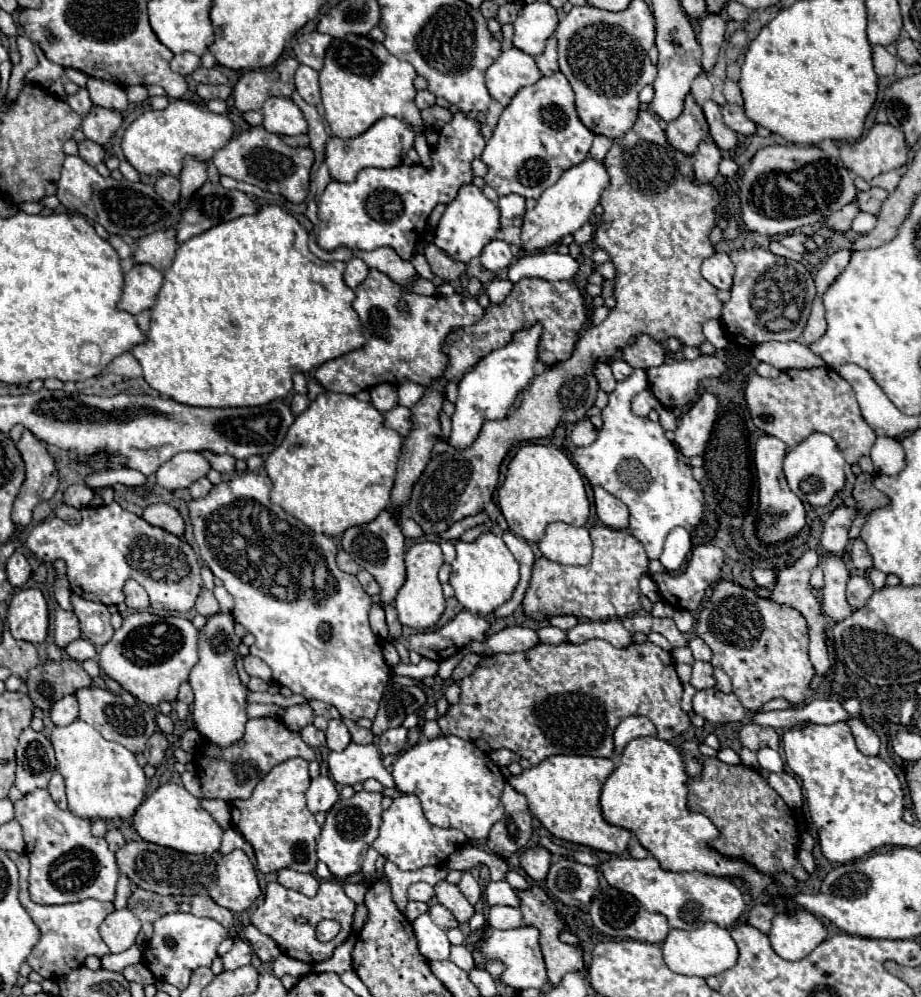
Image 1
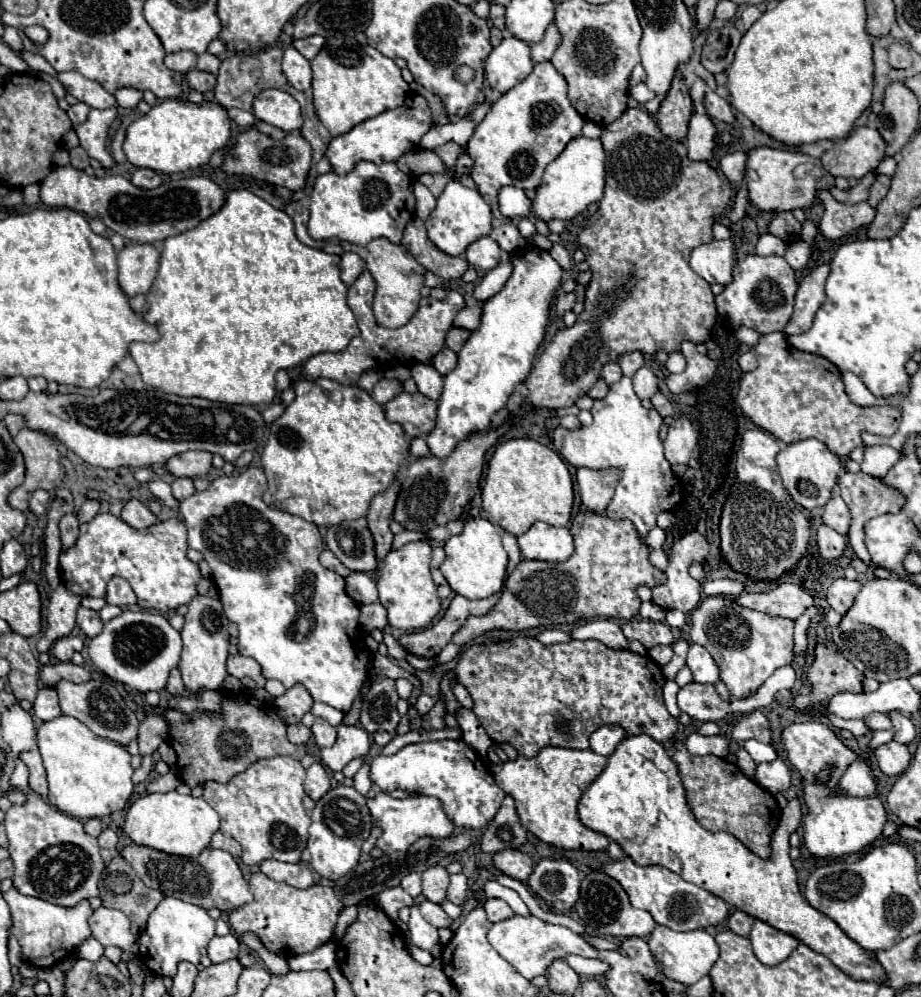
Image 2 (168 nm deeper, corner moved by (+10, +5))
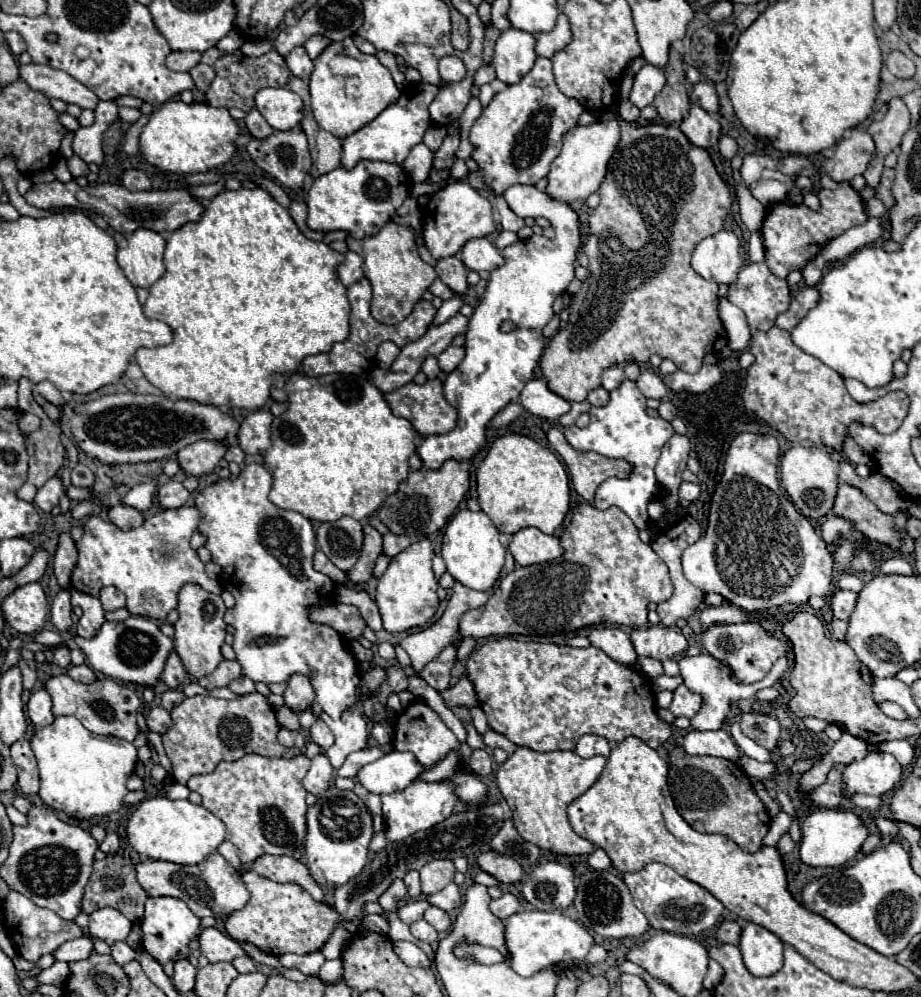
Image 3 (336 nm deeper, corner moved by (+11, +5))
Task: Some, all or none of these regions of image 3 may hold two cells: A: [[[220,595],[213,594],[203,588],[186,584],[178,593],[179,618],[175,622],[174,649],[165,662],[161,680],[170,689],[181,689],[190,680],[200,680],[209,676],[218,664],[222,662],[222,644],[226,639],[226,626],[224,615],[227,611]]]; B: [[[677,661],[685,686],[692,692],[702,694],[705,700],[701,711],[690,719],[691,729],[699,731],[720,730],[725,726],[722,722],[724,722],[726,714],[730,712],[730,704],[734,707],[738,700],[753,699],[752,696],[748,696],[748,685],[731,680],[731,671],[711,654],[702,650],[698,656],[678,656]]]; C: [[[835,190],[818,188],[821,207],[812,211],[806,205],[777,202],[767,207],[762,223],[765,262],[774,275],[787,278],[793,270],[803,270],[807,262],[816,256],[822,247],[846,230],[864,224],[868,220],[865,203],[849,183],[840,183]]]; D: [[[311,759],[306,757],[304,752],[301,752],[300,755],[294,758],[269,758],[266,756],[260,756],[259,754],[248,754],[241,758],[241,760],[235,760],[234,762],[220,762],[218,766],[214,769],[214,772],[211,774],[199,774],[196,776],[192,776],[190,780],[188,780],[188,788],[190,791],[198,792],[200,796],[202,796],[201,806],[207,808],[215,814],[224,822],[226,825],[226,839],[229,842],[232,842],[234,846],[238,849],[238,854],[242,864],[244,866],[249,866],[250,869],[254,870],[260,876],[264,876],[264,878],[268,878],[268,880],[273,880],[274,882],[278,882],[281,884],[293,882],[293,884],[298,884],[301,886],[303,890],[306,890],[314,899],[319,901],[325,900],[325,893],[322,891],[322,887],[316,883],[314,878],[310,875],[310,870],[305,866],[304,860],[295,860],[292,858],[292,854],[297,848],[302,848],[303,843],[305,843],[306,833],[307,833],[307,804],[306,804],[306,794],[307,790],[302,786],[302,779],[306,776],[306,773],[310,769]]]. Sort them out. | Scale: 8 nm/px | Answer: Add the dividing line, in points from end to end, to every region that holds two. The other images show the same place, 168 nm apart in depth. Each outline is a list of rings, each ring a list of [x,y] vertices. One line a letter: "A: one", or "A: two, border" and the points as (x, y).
A: two, border (173, 651), (179, 657), (188, 678)
B: one
C: one
D: two, border (290, 856), (265, 853), (260, 855), (249, 866)

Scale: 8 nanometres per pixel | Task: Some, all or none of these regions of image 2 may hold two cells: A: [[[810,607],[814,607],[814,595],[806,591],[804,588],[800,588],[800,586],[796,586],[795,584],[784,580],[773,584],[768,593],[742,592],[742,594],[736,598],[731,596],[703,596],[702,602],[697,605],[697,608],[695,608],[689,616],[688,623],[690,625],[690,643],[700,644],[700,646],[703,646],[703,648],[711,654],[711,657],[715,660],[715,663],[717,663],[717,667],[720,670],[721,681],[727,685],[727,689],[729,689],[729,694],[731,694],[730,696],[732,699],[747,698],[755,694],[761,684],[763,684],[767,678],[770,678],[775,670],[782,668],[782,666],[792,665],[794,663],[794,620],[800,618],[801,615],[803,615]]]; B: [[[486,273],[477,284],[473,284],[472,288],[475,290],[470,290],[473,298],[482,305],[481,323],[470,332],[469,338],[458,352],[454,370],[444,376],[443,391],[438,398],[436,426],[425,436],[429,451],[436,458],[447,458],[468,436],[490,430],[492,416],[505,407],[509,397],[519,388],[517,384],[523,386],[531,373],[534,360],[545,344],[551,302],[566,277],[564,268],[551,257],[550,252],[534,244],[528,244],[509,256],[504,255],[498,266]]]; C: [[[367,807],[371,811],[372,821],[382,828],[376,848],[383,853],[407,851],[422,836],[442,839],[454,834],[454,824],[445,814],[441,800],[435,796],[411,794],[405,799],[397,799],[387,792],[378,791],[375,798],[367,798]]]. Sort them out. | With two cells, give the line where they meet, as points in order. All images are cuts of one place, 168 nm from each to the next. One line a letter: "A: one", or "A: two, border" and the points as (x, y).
A: two, border (735, 598), (743, 607), (762, 611), (768, 615), (788, 617), (793, 620)
B: two, border (509, 256), (512, 268), (507, 279), (493, 295), (481, 304)
C: one

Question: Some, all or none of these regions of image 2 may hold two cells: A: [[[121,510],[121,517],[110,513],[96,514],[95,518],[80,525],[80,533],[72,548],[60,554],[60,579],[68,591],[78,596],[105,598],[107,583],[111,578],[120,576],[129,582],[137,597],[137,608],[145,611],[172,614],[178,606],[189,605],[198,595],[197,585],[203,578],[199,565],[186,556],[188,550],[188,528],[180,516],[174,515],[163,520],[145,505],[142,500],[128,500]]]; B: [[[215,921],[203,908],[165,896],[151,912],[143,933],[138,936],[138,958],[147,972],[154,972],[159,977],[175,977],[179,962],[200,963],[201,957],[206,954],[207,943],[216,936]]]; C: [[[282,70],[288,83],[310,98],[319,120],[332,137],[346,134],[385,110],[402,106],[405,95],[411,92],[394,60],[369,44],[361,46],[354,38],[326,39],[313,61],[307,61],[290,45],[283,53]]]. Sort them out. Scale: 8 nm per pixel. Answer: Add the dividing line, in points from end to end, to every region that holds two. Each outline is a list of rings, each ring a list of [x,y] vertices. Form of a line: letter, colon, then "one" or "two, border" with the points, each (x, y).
A: two, border (120, 519), (137, 529), (151, 526), (159, 519)
B: one
C: two, border (310, 61), (312, 74), (310, 98)

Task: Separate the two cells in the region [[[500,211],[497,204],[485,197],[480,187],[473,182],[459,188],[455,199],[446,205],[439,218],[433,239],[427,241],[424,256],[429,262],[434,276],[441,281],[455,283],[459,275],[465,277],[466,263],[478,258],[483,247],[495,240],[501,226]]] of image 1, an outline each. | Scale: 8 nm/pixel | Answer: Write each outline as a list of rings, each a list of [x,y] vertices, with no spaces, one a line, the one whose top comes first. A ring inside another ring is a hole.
[[[471,182],[459,188],[455,199],[446,205],[431,241],[453,259],[466,264],[469,260],[478,258],[483,247],[495,240],[501,223],[497,204],[487,199],[481,188]]]
[[[431,240],[427,241],[424,248],[424,256],[429,262],[430,268],[434,276],[439,277],[441,281],[455,283],[453,279],[457,279],[459,275],[465,277],[467,265],[453,259],[447,255],[445,251],[438,249]]]

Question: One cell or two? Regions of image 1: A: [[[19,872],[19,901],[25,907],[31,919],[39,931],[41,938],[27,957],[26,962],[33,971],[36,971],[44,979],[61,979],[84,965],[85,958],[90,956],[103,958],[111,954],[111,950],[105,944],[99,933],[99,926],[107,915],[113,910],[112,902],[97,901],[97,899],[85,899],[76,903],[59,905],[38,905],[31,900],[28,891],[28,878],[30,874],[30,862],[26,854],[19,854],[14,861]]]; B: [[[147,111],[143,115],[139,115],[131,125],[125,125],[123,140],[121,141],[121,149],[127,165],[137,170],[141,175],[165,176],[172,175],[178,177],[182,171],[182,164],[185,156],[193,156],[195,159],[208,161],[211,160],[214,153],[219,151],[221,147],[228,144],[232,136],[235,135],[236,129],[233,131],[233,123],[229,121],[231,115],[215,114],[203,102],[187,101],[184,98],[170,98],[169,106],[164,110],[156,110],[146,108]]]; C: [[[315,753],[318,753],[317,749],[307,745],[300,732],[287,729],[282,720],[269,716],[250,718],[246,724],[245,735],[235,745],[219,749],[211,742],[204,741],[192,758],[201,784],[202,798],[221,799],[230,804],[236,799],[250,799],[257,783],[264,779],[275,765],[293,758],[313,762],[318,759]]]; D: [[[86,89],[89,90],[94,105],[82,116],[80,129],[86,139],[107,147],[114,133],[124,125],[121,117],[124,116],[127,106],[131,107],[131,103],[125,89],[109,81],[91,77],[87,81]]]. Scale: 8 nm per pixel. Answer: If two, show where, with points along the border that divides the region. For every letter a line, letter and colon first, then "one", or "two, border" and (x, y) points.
A: one
B: one
C: one
D: two, border (94, 105), (98, 104), (106, 108), (113, 108), (123, 113)

